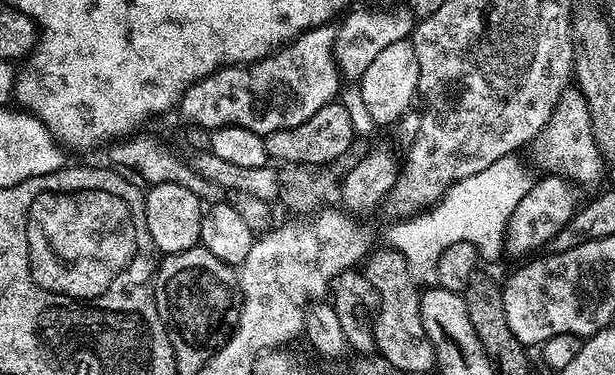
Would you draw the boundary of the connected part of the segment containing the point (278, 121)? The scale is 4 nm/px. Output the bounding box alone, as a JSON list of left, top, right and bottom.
[177,23,341,135]

